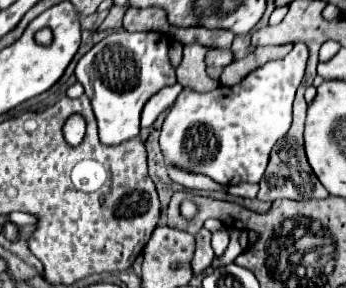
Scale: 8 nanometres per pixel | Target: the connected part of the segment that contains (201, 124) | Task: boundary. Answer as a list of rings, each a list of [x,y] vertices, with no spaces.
[[[295,43],[285,59],[269,61],[251,71],[239,85],[217,87],[209,93],[183,89],[161,127],[161,153],[177,169],[219,181],[223,187],[259,183],[273,145],[291,127],[291,105],[307,65],[307,45]]]

